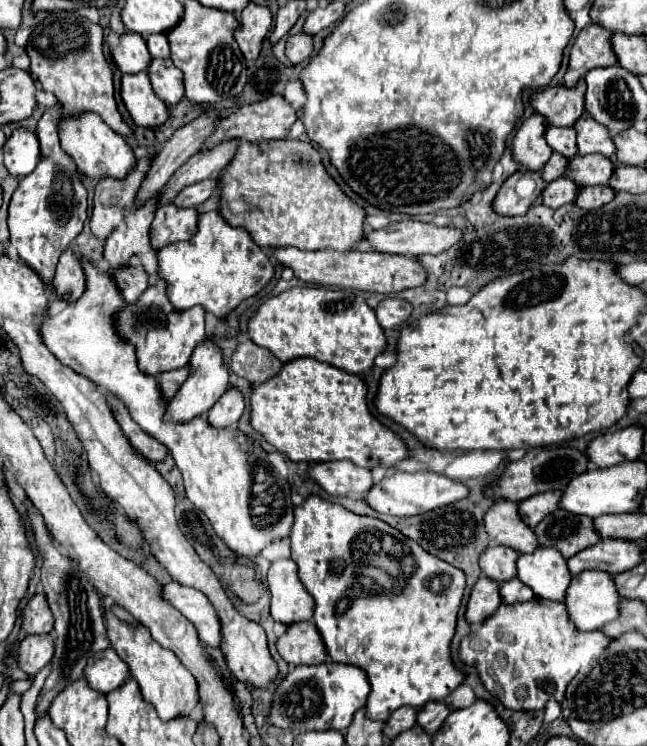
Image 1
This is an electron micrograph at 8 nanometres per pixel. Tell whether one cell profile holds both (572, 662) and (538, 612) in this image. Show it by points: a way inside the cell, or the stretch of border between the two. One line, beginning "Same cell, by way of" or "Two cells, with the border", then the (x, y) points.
Same cell, by way of (561, 654), (543, 628)

